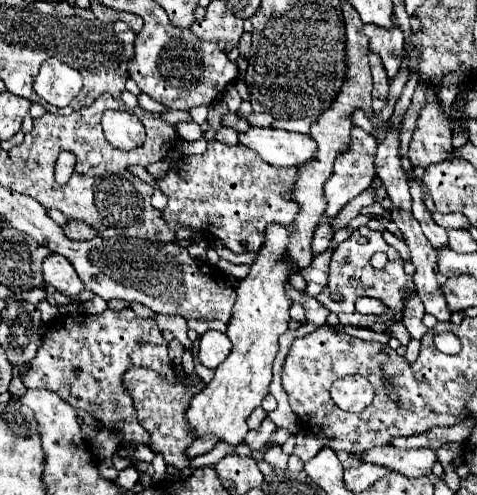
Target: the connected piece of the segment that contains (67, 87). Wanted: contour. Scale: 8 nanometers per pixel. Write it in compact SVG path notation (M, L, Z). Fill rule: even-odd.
M49 57L43 62L33 82L33 88L37 96L43 98L47 104L63 108L79 94L81 74L75 68L67 66L65 62Z

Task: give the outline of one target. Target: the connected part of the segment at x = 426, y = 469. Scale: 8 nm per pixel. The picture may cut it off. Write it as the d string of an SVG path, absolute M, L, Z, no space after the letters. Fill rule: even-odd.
M381 446L381 448L367 450L367 454L363 454L363 462L379 464L389 468L391 472L417 478L417 476L429 476L437 458L435 458L435 452L429 448L399 450L393 446Z

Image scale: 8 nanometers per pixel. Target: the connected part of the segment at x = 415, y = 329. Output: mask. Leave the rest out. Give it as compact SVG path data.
M411 294L411 298L407 298L407 310L403 310L403 324L407 326L407 330L411 332L411 336L415 340L421 340L421 336L427 332L425 324L421 322L425 310L423 310L423 302L419 302L417 294Z

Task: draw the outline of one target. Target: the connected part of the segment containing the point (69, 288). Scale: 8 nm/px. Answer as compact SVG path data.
M51 254L49 258L45 258L43 278L47 284L51 284L57 292L65 296L75 296L83 290L83 282L79 282L75 268L59 254Z

